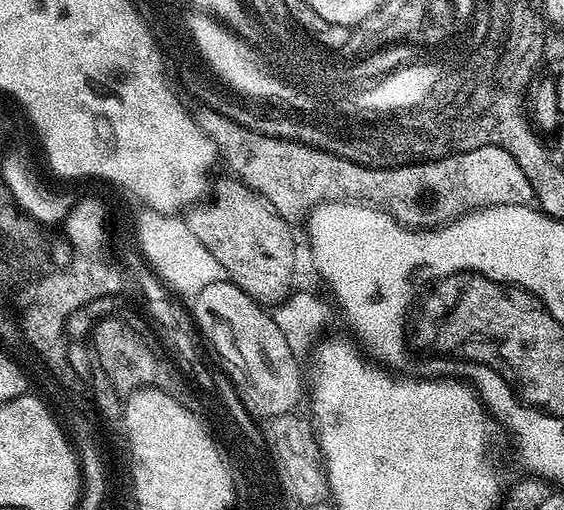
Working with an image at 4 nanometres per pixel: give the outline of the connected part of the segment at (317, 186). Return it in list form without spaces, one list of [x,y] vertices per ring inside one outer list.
[[[205,105],[198,109],[194,111],[195,122],[211,139],[218,157],[227,161],[235,173],[232,175],[250,190],[263,194],[292,224],[323,202],[361,202],[387,211],[404,226],[434,228],[484,206],[525,206],[535,197],[529,176],[521,172],[521,164],[505,148],[483,145],[437,161],[382,170],[350,162],[304,142],[258,134]]]

